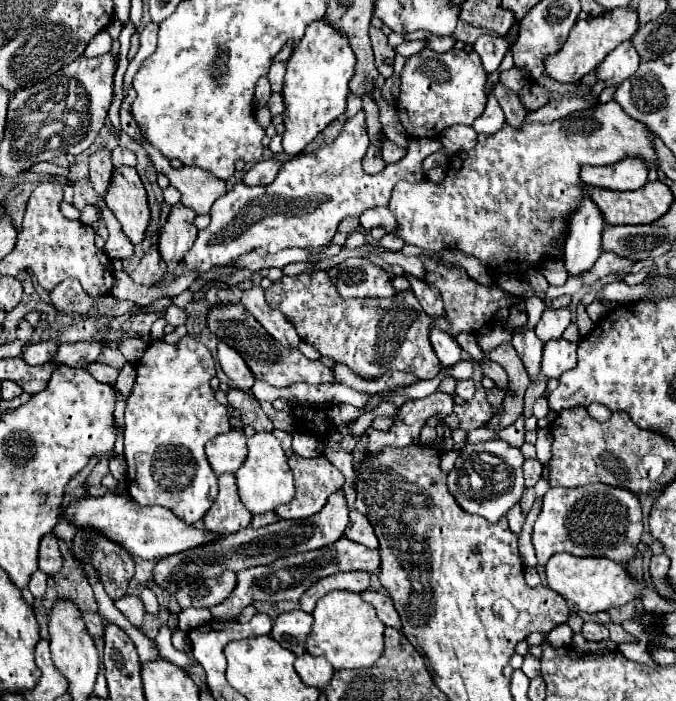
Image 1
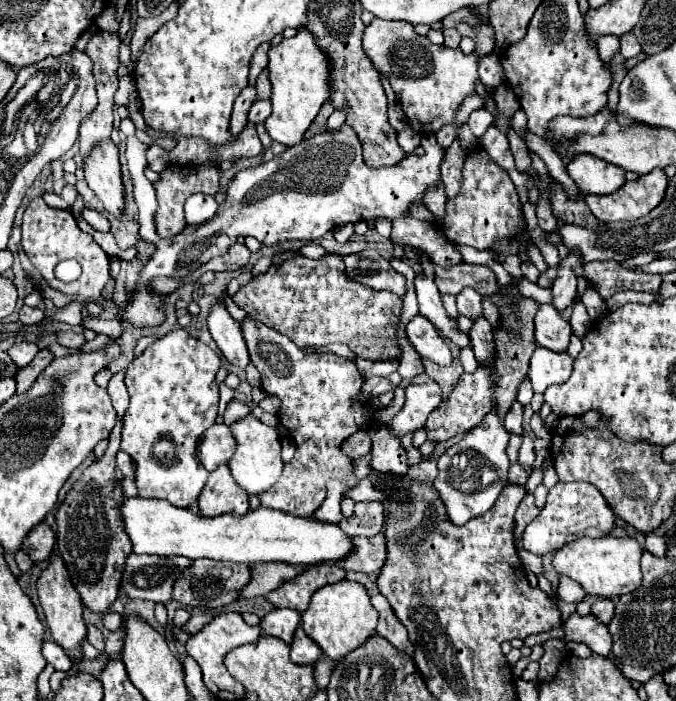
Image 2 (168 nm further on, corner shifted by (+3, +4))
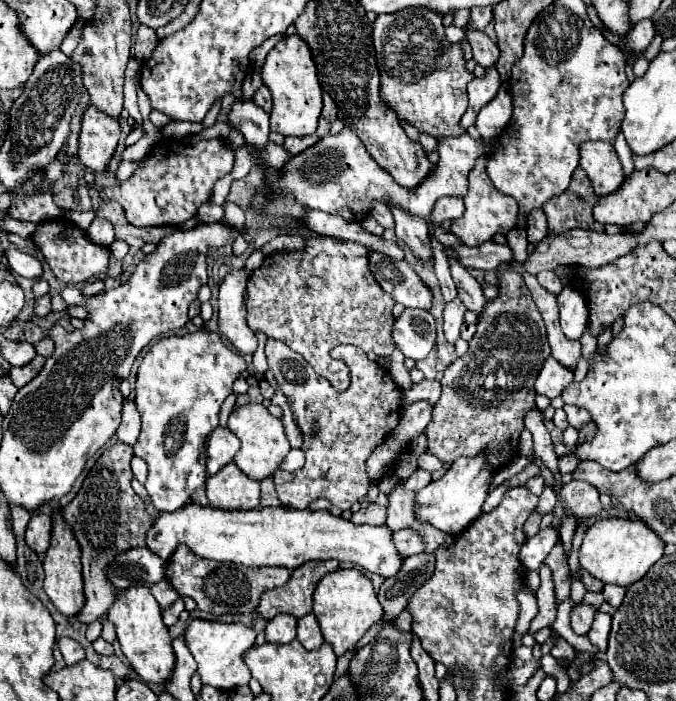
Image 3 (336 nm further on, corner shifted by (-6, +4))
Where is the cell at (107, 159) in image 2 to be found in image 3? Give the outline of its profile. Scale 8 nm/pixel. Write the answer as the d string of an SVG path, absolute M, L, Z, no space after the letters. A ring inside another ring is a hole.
M88 105L82 115L82 129L78 137L78 159L92 171L106 169L120 139L120 125L114 117Z

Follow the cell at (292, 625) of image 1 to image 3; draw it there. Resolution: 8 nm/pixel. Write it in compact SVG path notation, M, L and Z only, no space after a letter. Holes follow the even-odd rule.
M276 615L266 625L266 641L284 645L296 637L296 617L290 615Z

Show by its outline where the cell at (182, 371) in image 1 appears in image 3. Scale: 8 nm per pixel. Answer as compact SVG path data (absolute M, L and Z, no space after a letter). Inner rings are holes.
M206 329L174 335L158 341L142 359L136 381L136 407L142 417L142 431L134 445L134 455L142 457L148 463L148 481L146 489L158 511L176 511L186 505L192 493L206 481L206 437L218 427L218 411L224 399L232 393L232 383L246 369L244 357L228 347L220 333Z

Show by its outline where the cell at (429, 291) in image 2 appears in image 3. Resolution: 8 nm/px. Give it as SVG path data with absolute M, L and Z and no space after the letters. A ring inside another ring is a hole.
M390 207L394 215L394 231L400 241L404 241L422 261L428 261L432 255L430 239L428 239L428 225L424 219L412 217L402 207Z

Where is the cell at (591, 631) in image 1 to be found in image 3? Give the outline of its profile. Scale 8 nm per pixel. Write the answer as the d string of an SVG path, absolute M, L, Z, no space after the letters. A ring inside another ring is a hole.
M606 585L604 591L602 591L604 599L612 605L612 607L618 607L626 595L626 587L620 587L620 585Z

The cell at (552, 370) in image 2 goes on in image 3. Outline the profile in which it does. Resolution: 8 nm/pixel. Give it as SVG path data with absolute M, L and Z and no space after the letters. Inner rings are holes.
M548 357L536 379L536 393L554 399L562 395L562 391L572 383L572 379L574 379L572 371L566 371L566 367L558 365L554 357Z

